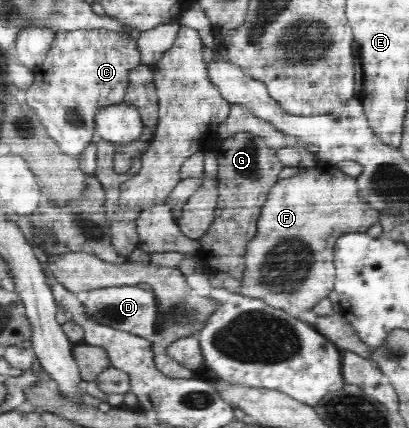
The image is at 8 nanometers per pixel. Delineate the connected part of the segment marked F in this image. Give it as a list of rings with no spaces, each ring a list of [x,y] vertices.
[[[336,169],[334,175],[312,175],[312,171],[300,171],[296,177],[279,180],[272,187],[262,207],[262,216],[258,219],[258,235],[248,243],[246,269],[240,279],[241,287],[238,293],[241,291],[242,296],[262,299],[294,317],[300,312],[302,315],[305,310],[328,297],[335,287],[335,265],[332,257],[334,239],[350,231],[367,232],[372,225],[380,221],[381,213],[362,199],[359,187],[356,178],[344,175],[340,169]]]

